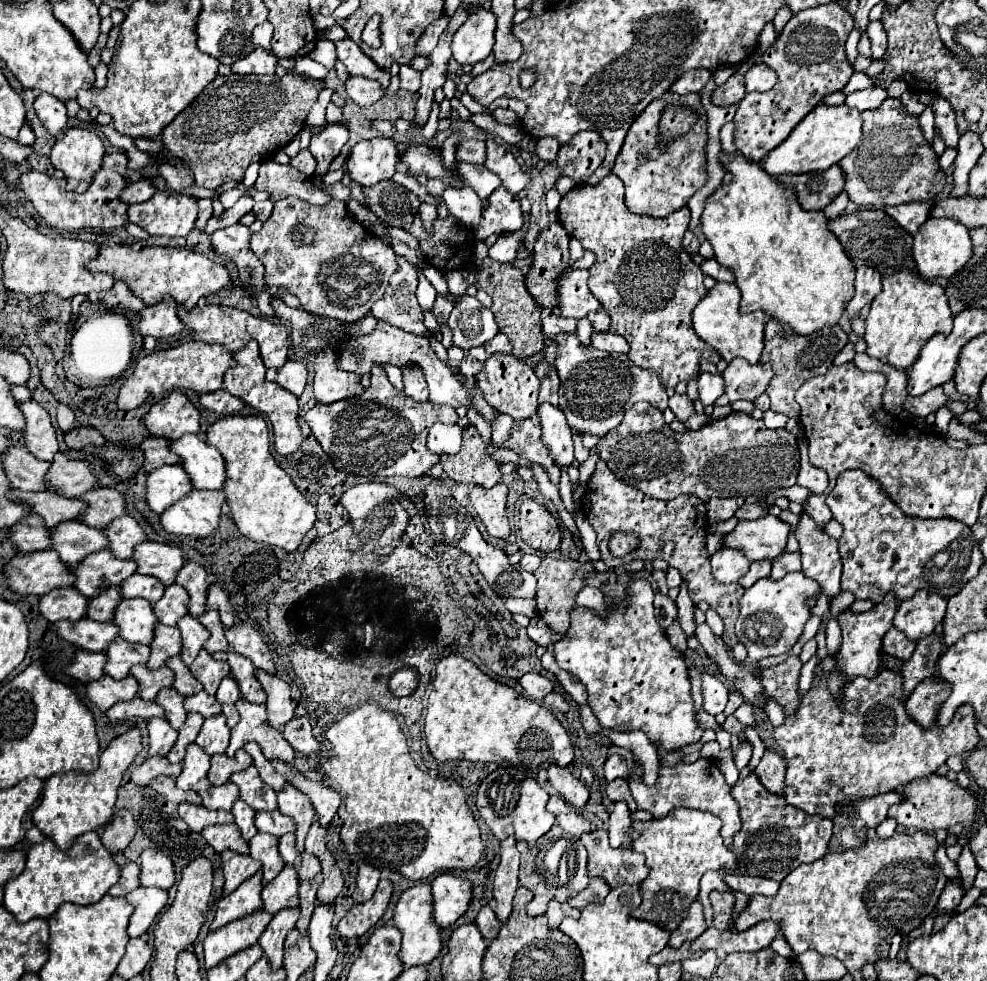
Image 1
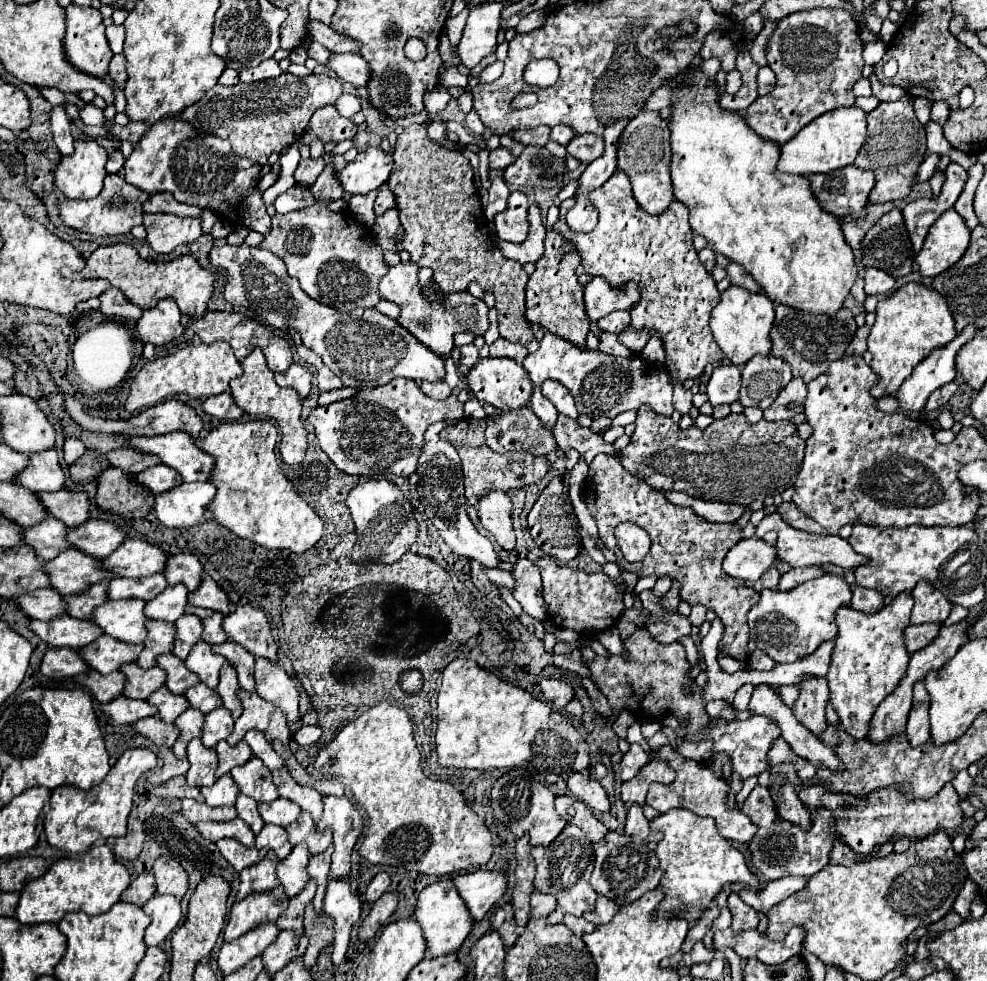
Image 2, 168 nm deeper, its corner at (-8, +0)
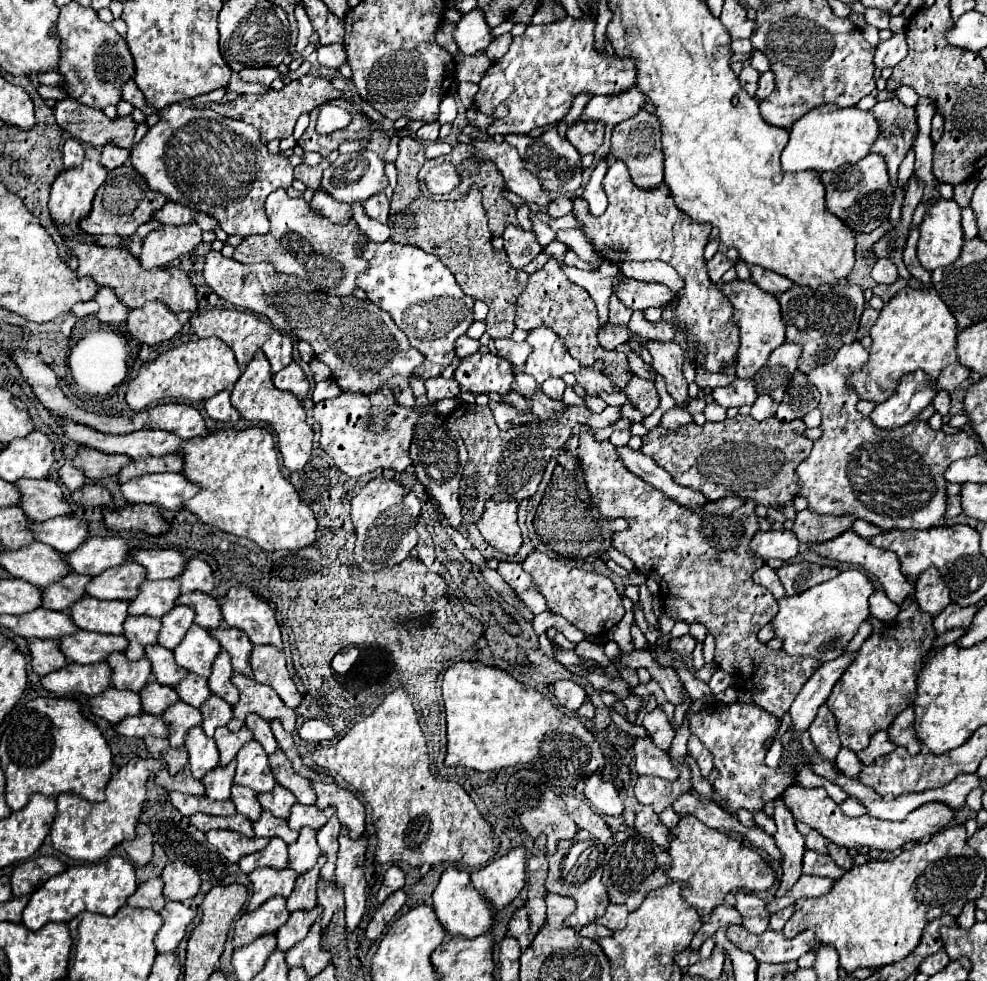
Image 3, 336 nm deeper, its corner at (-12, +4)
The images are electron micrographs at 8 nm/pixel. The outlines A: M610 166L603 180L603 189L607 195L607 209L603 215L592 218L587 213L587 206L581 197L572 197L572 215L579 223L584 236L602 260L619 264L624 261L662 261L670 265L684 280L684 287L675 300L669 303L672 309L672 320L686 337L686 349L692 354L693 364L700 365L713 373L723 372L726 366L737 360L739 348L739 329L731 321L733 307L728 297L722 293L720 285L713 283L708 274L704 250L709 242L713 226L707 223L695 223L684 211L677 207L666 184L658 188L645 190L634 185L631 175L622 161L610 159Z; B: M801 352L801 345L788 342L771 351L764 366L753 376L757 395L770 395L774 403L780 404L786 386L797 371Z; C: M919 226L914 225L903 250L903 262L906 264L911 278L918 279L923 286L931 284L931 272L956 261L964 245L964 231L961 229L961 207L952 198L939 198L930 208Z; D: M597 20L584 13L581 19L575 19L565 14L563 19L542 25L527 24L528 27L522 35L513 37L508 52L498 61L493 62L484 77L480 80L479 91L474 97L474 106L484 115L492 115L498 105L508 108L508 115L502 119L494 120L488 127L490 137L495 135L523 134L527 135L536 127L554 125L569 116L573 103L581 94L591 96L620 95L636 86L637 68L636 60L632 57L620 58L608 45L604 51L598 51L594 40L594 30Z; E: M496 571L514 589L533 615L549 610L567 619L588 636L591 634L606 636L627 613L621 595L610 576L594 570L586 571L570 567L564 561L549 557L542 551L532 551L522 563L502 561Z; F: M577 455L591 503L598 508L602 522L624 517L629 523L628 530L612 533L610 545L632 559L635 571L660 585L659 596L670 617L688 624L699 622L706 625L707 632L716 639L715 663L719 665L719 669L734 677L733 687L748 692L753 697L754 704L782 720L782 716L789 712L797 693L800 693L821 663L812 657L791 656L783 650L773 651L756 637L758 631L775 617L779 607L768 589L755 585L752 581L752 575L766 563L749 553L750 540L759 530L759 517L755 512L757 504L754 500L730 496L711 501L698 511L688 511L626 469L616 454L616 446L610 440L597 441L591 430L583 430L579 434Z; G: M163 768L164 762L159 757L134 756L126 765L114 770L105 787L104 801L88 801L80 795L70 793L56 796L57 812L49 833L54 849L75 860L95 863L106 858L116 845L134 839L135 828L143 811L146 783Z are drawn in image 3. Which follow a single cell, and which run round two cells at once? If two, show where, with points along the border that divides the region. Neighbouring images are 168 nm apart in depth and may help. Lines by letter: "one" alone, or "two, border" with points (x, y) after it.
A: one
B: one
C: two, border (919, 226), (916, 256), (919, 262), (930, 272)
D: one
E: two, border (522, 563), (523, 568), (531, 576), (532, 583), (544, 598), (547, 609)
F: one
G: one

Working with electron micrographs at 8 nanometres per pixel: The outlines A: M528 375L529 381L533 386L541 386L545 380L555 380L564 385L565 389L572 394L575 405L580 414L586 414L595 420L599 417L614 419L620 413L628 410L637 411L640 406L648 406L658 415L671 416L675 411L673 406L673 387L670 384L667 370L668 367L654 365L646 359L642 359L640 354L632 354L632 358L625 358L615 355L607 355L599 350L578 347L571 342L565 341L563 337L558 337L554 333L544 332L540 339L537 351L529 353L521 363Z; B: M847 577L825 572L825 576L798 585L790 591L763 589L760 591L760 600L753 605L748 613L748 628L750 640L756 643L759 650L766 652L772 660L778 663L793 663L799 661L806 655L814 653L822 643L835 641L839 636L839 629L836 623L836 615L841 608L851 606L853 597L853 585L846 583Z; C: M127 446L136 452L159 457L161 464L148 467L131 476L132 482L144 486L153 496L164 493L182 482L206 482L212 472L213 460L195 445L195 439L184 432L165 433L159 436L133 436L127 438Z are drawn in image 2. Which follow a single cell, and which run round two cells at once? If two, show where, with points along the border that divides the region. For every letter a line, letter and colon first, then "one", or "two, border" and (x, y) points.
A: one
B: one
C: two, border (161, 464), (172, 468), (183, 481)

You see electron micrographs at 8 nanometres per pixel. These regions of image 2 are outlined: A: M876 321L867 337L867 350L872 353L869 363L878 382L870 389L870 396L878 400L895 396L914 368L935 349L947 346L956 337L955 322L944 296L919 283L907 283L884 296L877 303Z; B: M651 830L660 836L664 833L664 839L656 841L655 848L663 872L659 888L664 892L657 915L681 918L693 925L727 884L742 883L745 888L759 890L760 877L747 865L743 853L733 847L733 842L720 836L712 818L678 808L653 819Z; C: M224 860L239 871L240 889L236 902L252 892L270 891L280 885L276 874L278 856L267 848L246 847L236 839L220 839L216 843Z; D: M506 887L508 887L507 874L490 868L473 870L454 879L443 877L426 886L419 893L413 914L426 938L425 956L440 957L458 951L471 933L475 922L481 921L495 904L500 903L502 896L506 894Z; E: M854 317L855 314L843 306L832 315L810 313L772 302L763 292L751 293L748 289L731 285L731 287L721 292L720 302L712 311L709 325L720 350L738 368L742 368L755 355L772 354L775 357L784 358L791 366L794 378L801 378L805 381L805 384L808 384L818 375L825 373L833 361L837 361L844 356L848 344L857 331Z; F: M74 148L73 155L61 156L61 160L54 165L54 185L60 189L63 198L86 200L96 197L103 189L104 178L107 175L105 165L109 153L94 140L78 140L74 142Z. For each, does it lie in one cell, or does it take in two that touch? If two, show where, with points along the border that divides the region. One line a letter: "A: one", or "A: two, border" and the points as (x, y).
A: one
B: one
C: two, border (269, 850), (260, 860), (246, 866), (239, 872)
D: two, border (453, 879), (453, 885), (457, 893), (464, 901), (475, 921)
E: two, border (776, 303), (774, 305), (773, 323), (769, 330), (772, 344), (771, 353)
F: one

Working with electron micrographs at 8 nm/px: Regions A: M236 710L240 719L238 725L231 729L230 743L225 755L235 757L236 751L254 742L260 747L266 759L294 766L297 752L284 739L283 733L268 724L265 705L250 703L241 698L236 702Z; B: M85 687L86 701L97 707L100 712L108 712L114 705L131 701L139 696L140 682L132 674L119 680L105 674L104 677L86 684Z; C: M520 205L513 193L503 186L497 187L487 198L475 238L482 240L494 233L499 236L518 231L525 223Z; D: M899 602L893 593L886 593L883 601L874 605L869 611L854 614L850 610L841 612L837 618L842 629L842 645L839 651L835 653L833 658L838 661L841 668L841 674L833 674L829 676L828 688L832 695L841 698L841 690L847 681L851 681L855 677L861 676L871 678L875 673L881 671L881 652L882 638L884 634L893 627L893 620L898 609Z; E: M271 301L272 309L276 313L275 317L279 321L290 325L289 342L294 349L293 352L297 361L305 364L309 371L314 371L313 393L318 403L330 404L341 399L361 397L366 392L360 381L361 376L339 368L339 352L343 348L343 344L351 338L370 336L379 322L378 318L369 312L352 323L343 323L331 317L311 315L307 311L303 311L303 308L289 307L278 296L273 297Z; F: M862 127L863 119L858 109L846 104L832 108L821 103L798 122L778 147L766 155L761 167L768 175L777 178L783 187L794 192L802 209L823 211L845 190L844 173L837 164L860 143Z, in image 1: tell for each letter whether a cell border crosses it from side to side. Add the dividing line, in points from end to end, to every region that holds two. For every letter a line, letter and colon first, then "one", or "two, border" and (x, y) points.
A: one
B: one
C: one
D: one
E: one
F: two, border (836, 164), (834, 163), (822, 170), (798, 174), (784, 173), (777, 178)

